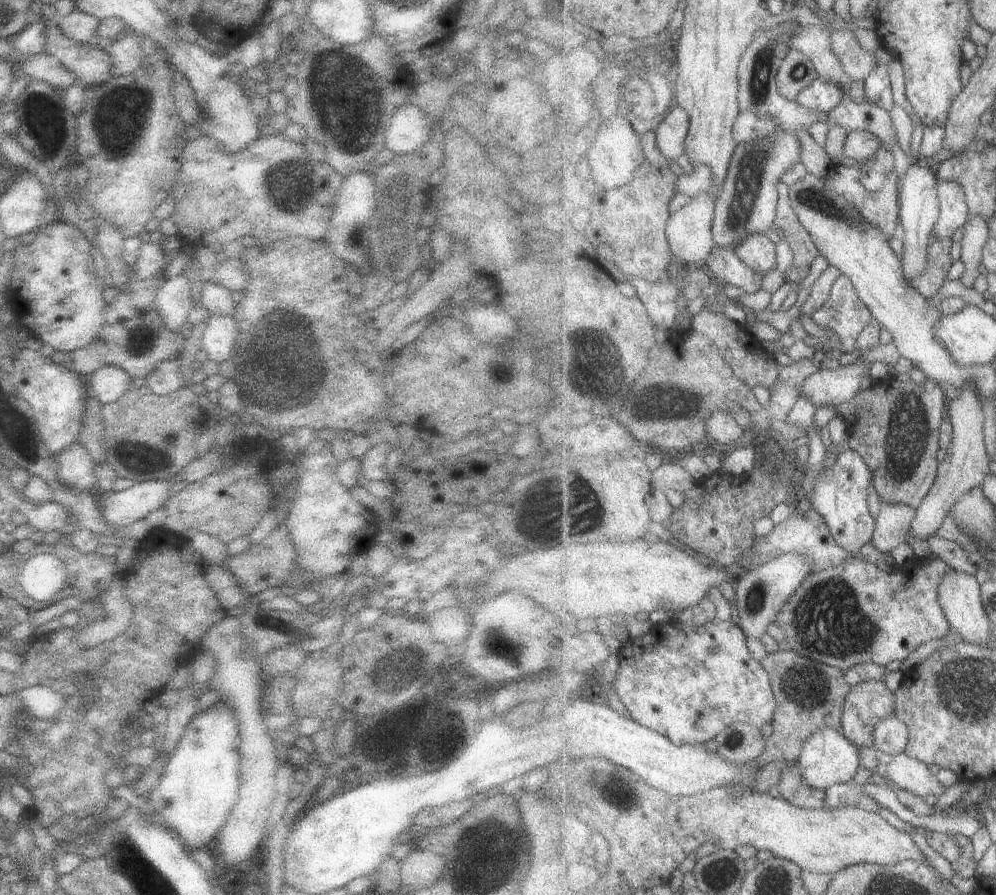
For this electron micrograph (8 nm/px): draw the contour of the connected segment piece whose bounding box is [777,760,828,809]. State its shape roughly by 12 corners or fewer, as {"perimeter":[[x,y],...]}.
{"perimeter":[[787,760],[777,782],[797,807],[823,809],[828,792],[805,786],[799,760]]}

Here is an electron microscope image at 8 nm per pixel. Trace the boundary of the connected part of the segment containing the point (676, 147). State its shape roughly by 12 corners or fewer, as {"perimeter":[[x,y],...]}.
{"perimeter":[[674,105],[656,128],[667,160],[685,153],[690,116]]}

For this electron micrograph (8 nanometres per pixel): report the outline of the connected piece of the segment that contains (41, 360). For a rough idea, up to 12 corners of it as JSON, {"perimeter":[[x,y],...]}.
{"perimeter":[[25,348],[7,374],[57,458],[78,441],[85,382]]}

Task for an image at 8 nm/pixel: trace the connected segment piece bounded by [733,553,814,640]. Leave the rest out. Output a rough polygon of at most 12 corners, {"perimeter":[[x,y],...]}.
{"perimeter":[[787,553],[739,573],[738,626],[761,639],[811,575]]}

